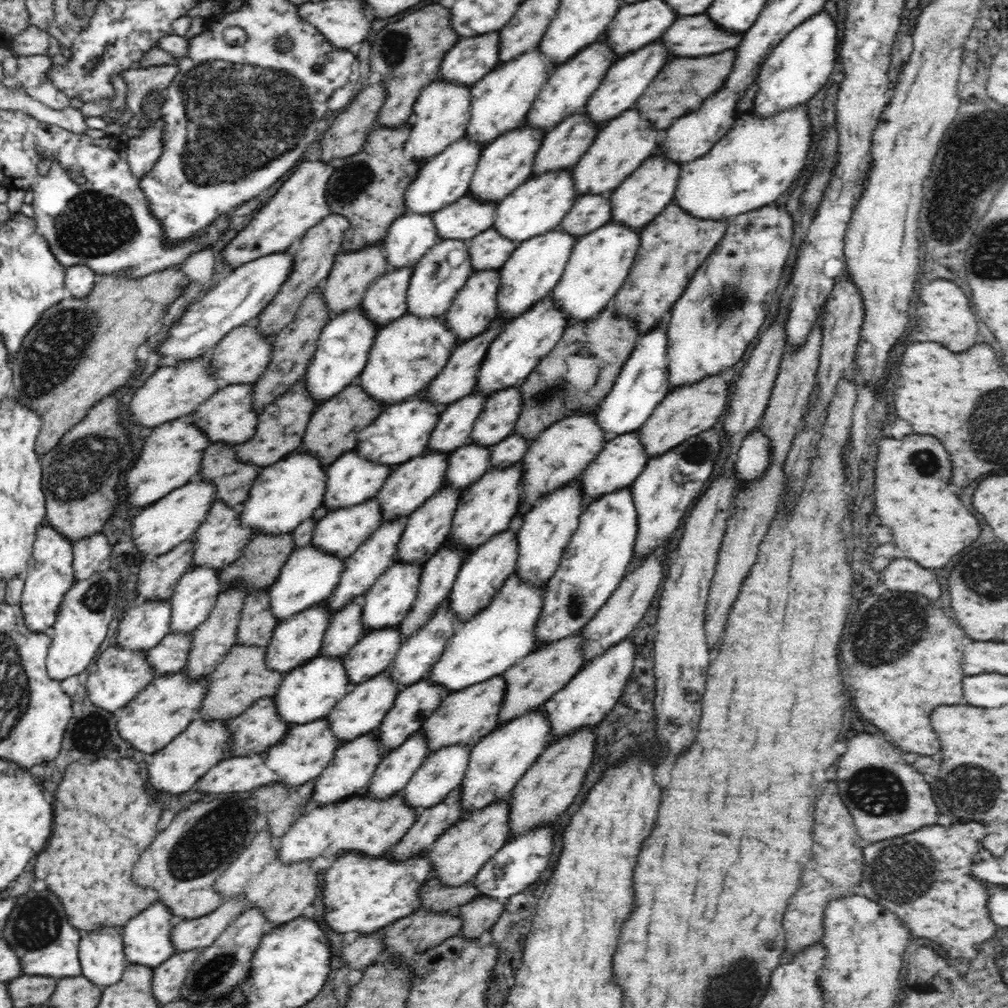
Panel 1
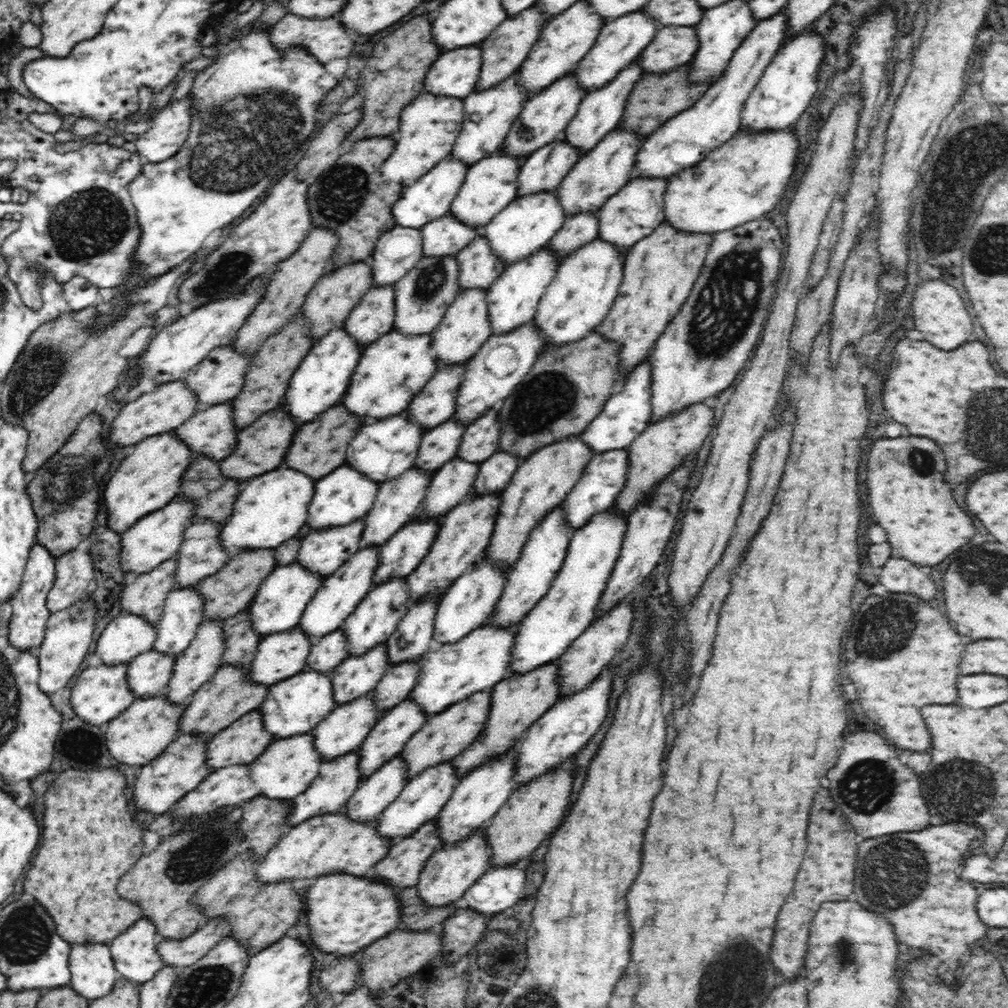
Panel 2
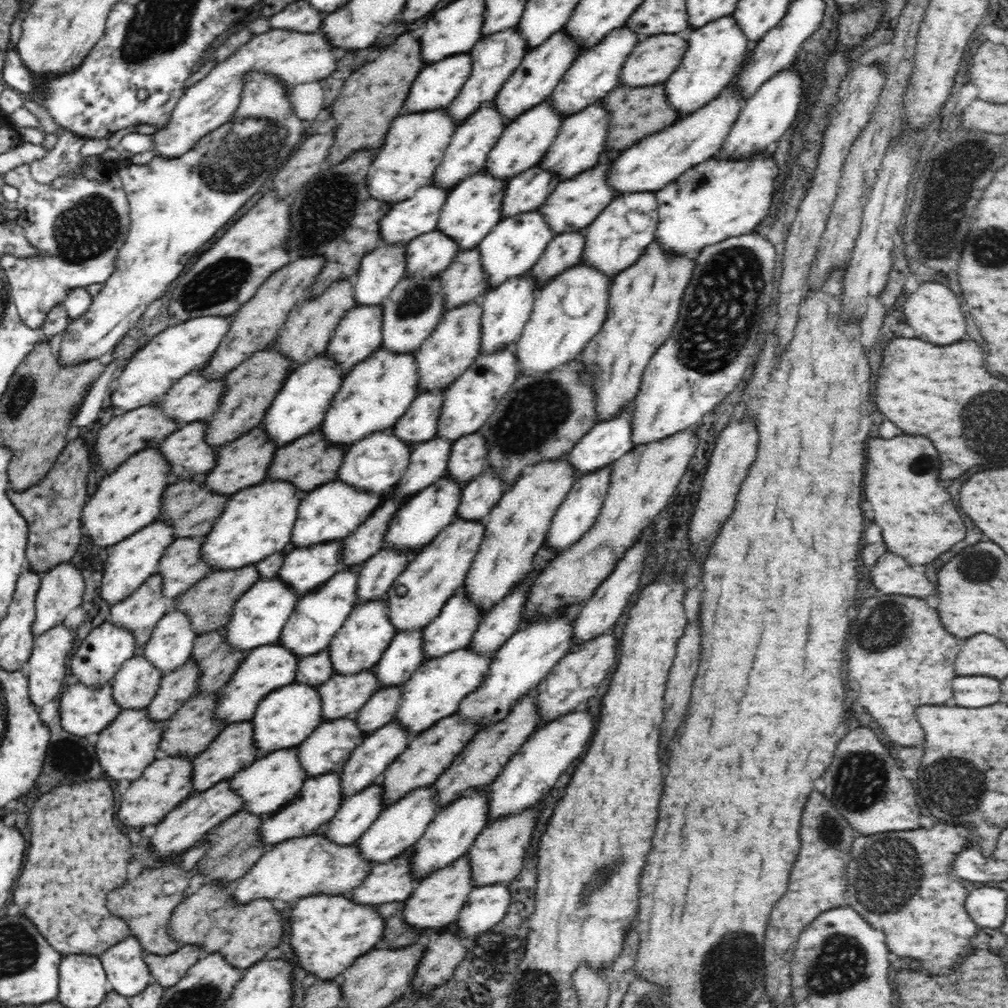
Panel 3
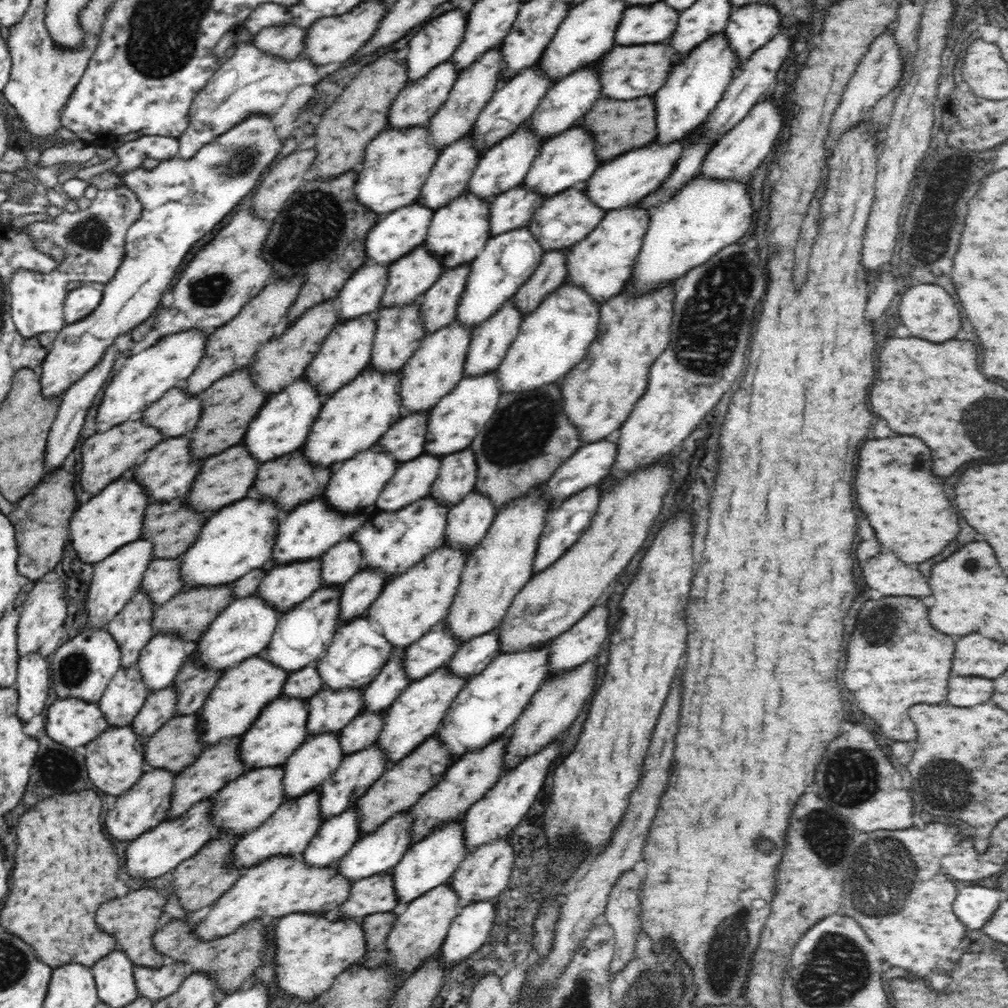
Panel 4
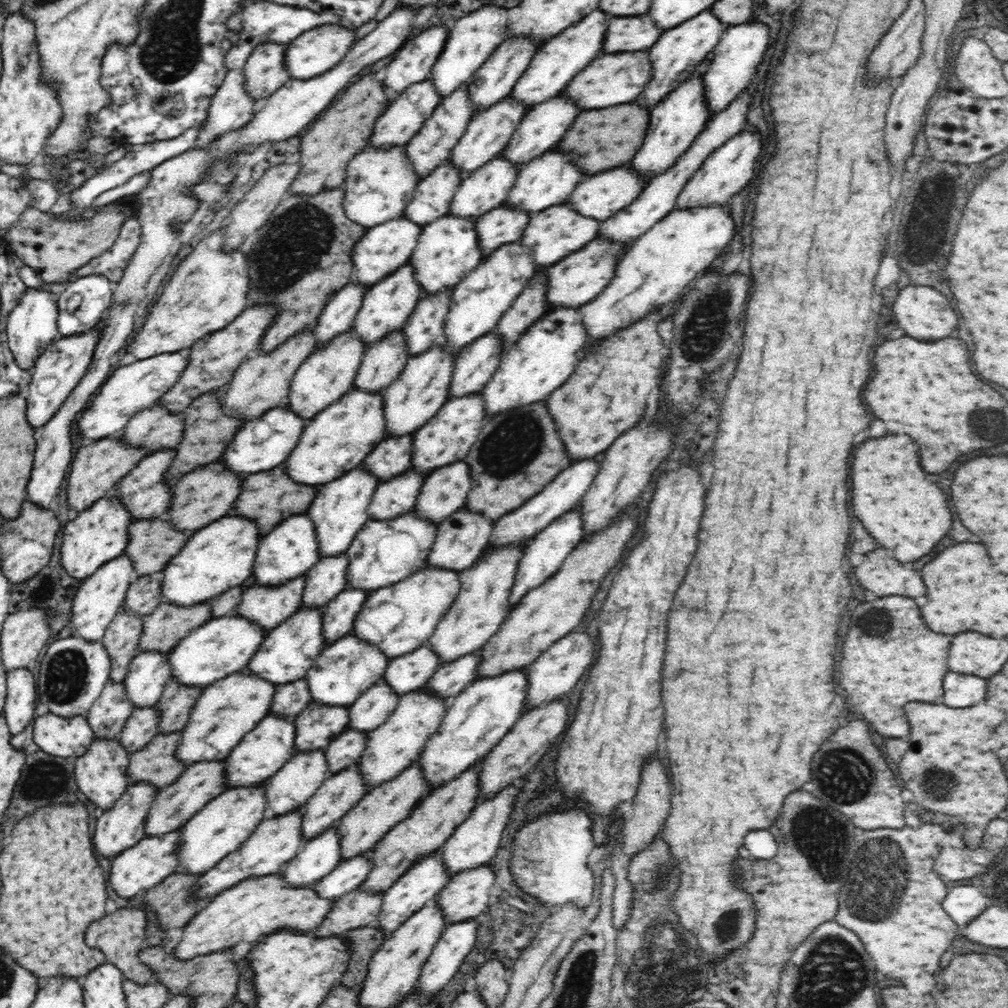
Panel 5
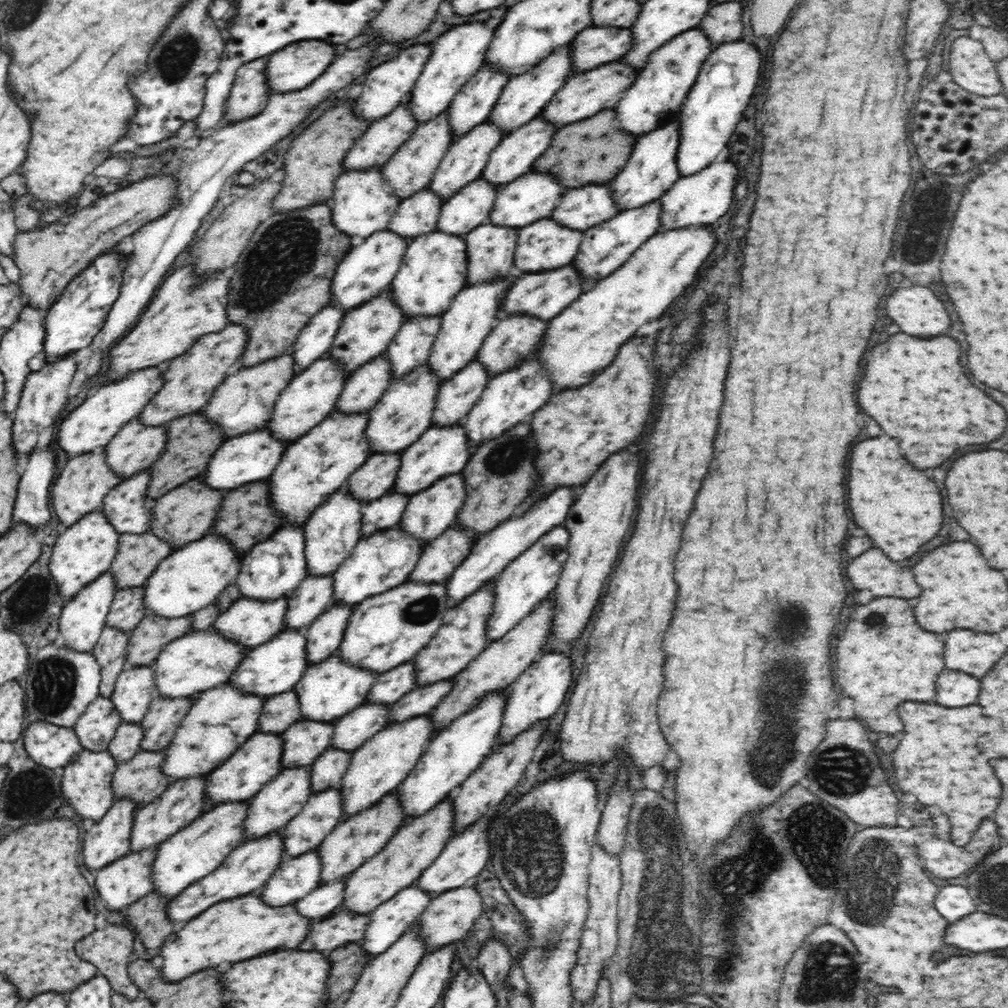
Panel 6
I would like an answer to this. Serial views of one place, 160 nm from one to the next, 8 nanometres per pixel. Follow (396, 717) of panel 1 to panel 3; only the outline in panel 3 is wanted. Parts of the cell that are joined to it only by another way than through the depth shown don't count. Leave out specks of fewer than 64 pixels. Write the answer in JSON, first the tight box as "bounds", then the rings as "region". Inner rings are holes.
{"bounds":[340,720,414,798],"region":[[[397,720],[384,724],[382,728],[378,728],[378,730],[364,737],[359,746],[351,752],[340,772],[340,786],[343,798],[350,798],[356,792],[360,792],[360,790],[364,790],[364,788],[368,788],[368,786],[379,781],[388,766],[402,754],[402,751],[414,737],[405,728],[402,728]]]}

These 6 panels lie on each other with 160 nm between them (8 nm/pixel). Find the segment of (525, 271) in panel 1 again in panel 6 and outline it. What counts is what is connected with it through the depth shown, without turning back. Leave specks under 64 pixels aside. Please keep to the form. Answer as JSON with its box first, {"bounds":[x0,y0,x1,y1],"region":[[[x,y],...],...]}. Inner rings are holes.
{"bounds":[431,358,490,426],"region":[[[477,358],[464,367],[439,388],[431,426],[461,423],[484,392],[490,379],[488,371]]]}

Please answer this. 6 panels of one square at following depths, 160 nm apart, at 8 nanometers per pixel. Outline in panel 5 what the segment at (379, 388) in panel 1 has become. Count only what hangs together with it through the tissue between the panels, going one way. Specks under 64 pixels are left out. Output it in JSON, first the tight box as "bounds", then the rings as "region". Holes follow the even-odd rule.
{"bounds":[285,387,387,487],"region":[[[353,387],[338,402],[330,404],[307,422],[298,444],[285,461],[286,474],[298,484],[318,487],[340,478],[348,470],[362,465],[376,445],[387,438],[385,424],[382,391]]]}

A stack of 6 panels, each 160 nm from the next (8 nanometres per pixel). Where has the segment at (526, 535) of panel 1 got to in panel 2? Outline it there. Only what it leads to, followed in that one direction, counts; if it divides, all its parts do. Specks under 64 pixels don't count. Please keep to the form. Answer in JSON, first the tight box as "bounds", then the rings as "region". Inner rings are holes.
{"bounds":[488,506,574,628],"region":[[[560,506],[548,512],[538,522],[538,526],[531,530],[520,556],[514,562],[513,569],[508,573],[504,592],[488,620],[489,624],[495,628],[517,626],[528,612],[536,607],[536,604],[548,593],[556,575],[562,569],[573,532],[574,530],[565,522],[563,509]]]}

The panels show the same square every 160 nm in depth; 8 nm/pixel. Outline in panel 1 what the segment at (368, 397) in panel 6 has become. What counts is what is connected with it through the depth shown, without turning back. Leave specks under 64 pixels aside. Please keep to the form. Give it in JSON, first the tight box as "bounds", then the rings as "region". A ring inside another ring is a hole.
{"bounds":[406,239,473,318],"region":[[[447,239],[436,243],[415,264],[406,293],[407,314],[434,318],[447,313],[456,293],[473,274],[468,242]]]}

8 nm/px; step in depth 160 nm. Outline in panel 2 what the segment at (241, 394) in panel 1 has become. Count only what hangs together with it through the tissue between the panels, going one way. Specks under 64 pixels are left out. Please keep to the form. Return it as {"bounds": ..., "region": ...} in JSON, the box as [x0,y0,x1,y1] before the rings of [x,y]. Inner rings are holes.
{"bounds":[172,400,240,461],"region":[[[233,400],[200,407],[184,424],[172,431],[189,446],[194,457],[207,456],[216,461],[230,456],[236,448],[239,432],[240,428],[233,424]]]}

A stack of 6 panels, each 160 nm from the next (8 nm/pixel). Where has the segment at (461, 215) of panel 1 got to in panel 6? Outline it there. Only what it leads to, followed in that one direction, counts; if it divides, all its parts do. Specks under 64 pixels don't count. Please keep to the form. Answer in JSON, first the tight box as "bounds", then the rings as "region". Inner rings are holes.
{"bounds":[327,286,406,376],"region":[[[388,286],[376,298],[372,298],[358,308],[346,312],[327,355],[341,362],[344,371],[350,376],[358,368],[361,368],[360,366],[364,366],[366,362],[384,354],[405,320],[406,318],[401,313],[397,302],[393,301],[391,286]]]}

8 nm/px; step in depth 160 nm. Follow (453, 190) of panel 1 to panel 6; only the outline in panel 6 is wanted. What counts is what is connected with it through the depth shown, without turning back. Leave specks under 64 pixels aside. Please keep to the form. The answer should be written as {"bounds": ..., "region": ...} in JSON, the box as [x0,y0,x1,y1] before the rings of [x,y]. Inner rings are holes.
{"bounds":[331,229,410,312],"region":[[[387,229],[372,234],[364,240],[356,241],[334,273],[331,284],[331,304],[337,304],[347,312],[376,298],[382,290],[391,286],[410,241]]]}

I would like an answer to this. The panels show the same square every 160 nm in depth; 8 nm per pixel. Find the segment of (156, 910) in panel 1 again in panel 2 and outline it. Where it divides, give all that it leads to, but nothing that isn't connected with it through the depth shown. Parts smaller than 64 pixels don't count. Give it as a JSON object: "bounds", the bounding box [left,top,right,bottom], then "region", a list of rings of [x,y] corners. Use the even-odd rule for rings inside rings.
{"bounds":[109,916,164,985],"region":[[[144,916],[114,938],[109,949],[119,976],[140,985],[154,978],[164,966],[157,953],[158,939],[154,923]]]}

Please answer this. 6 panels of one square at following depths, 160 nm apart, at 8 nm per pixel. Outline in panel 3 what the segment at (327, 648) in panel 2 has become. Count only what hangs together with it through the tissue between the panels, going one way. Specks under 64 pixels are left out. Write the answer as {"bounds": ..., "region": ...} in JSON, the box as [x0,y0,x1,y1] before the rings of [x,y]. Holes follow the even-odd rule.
{"bounds":[295,650,335,687],"region":[[[328,650],[312,654],[299,659],[295,682],[319,687],[326,682],[335,672],[328,654]]]}

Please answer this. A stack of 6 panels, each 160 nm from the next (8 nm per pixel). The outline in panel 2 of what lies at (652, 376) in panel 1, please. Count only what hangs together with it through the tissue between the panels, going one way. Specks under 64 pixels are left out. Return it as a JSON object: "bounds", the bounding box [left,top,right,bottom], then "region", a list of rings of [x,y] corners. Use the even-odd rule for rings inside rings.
{"bounds":[580,358,652,453],"region":[[[649,358],[640,362],[637,368],[623,380],[618,394],[613,394],[604,404],[602,412],[580,434],[595,453],[608,450],[622,450],[630,446],[634,439],[644,432],[651,417],[651,378],[652,367]]]}

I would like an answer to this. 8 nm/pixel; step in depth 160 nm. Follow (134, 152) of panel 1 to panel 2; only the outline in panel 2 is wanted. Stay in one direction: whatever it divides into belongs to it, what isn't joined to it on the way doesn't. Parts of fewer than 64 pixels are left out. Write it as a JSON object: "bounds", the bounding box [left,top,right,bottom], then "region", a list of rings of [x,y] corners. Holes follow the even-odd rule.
{"bounds":[135,94,193,163],"region":[[[188,94],[186,98],[167,105],[153,118],[152,128],[144,132],[135,143],[138,149],[137,154],[144,163],[162,162],[175,156],[181,150],[182,144],[186,142],[190,135],[190,128],[193,124],[193,116],[191,116],[192,104],[193,98]]]}

